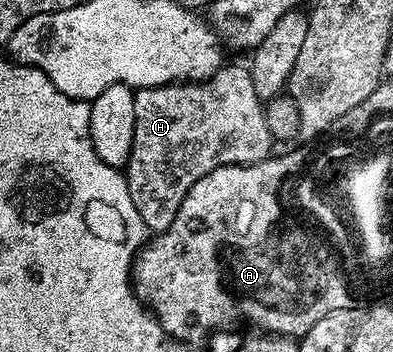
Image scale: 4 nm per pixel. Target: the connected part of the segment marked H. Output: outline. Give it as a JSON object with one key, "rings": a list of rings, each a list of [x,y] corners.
{"rings":[[[224,64],[220,66],[216,74],[204,78],[202,82],[173,82],[170,86],[144,86],[135,90],[135,99],[133,100],[133,116],[135,117],[133,148],[129,152],[125,177],[129,188],[129,196],[133,196],[133,204],[141,216],[141,220],[147,225],[148,231],[167,230],[169,224],[173,224],[189,188],[193,188],[193,184],[197,184],[197,180],[201,180],[201,176],[209,176],[209,172],[213,172],[222,166],[248,166],[249,164],[257,164],[269,157],[272,153],[271,126],[267,123],[267,114],[263,111],[263,106],[264,103],[257,96],[257,88],[253,88],[251,71],[246,65],[230,66],[230,64]]]}

